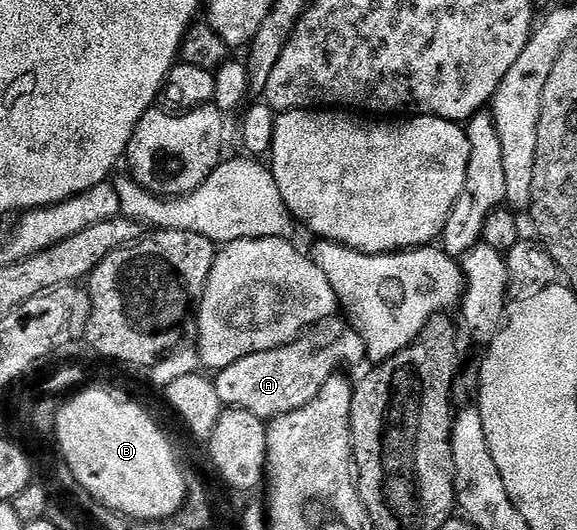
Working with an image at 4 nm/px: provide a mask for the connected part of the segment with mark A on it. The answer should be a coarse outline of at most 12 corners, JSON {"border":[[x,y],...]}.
{"border":[[342,316],[218,370],[224,407],[305,407],[367,348]]}

